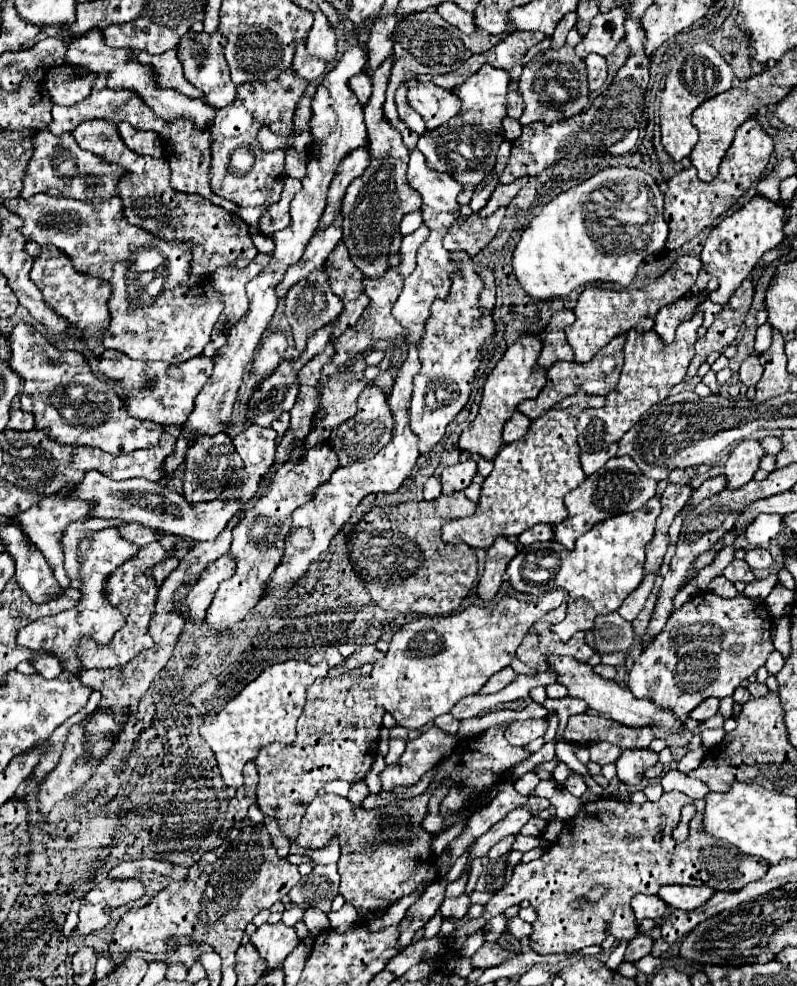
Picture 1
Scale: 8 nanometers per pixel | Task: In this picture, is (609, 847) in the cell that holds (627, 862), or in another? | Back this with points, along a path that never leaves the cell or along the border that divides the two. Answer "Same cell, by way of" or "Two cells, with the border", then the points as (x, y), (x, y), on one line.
Same cell, by way of (623, 849)

